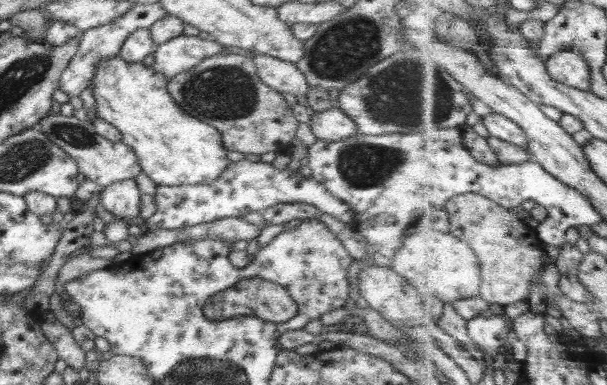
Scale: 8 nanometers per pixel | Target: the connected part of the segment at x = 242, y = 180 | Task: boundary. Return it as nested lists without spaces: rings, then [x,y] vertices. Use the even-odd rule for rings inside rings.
[[[248,159],[232,162],[223,170],[223,174],[209,184],[183,184],[183,186],[163,186],[157,185],[155,190],[156,212],[145,220],[145,230],[154,231],[155,229],[178,229],[181,227],[190,227],[207,222],[213,222],[215,219],[243,217],[245,213],[257,212],[275,206],[276,204],[291,204],[295,202],[311,204],[322,213],[333,215],[341,222],[348,223],[355,228],[353,211],[350,206],[341,199],[334,197],[325,186],[319,184],[312,177],[305,177],[300,172],[293,172],[289,168],[279,170],[273,164],[263,161],[251,162]]]

